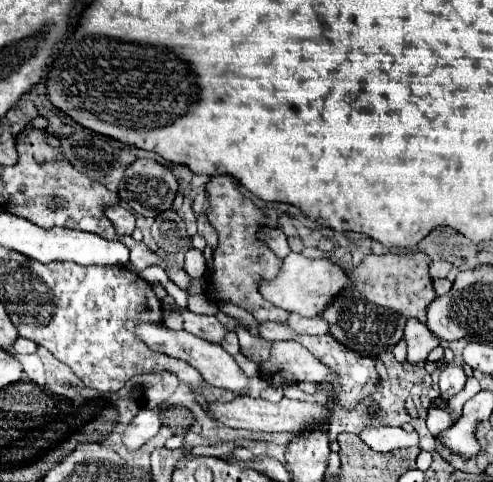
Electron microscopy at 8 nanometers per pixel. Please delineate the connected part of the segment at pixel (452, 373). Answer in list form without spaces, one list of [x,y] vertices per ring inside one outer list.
[[[442,365],[440,367],[440,399],[448,401],[458,391],[462,391],[466,383],[466,375],[460,365]]]

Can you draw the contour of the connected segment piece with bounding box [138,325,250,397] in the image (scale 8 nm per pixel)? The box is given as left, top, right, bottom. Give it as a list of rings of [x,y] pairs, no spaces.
[[[142,325],[138,327],[138,337],[154,351],[162,351],[170,357],[178,357],[186,363],[190,363],[194,369],[200,371],[200,375],[214,387],[220,387],[220,389],[228,389],[232,393],[236,393],[238,397],[242,395],[248,395],[248,387],[250,387],[250,379],[248,375],[244,375],[244,371],[238,367],[236,359],[226,353],[222,349],[222,345],[216,345],[216,343],[210,343],[206,339],[198,339],[194,335],[190,335],[188,331],[172,331],[168,329],[166,325]]]

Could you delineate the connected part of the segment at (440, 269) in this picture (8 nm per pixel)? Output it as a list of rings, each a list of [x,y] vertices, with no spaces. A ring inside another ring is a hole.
[[[434,261],[430,263],[430,277],[432,279],[438,279],[438,277],[446,277],[450,273],[452,265],[446,263],[446,261]]]

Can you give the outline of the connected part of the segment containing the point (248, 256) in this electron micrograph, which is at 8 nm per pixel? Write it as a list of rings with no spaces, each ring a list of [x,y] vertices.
[[[228,175],[212,177],[206,185],[206,193],[210,201],[206,215],[208,215],[210,225],[216,227],[218,239],[220,239],[218,247],[214,249],[214,273],[208,283],[208,287],[214,291],[212,293],[214,299],[232,301],[244,307],[246,311],[254,315],[256,321],[286,321],[288,313],[274,307],[266,299],[262,299],[262,295],[258,293],[258,281],[272,279],[272,275],[278,273],[278,267],[282,263],[268,249],[268,245],[258,239],[258,231],[264,227],[264,221],[266,221],[264,211],[256,207],[256,203],[250,197],[242,195],[238,187],[232,185],[232,177]]]

